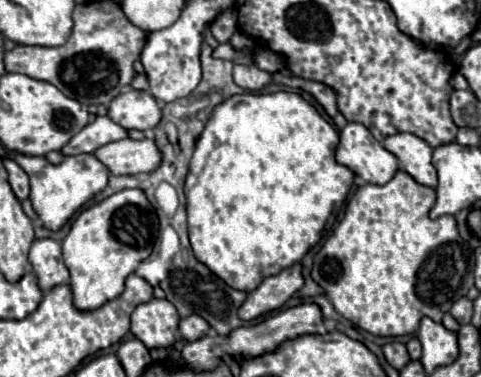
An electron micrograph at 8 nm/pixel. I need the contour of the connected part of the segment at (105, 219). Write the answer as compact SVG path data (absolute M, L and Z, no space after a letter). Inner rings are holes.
M123 189L113 193L111 197L103 199L81 211L81 215L73 221L67 237L63 239L63 261L71 273L71 289L73 289L73 303L81 311L91 311L101 307L103 303L119 297L123 293L123 283L129 273L137 269L141 261L145 261L159 235L159 217L157 209L149 203L147 195L141 189Z

